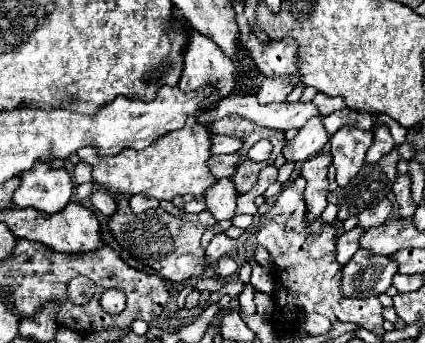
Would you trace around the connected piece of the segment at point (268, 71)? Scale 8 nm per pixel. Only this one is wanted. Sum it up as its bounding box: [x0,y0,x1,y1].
[239,24,303,86]

